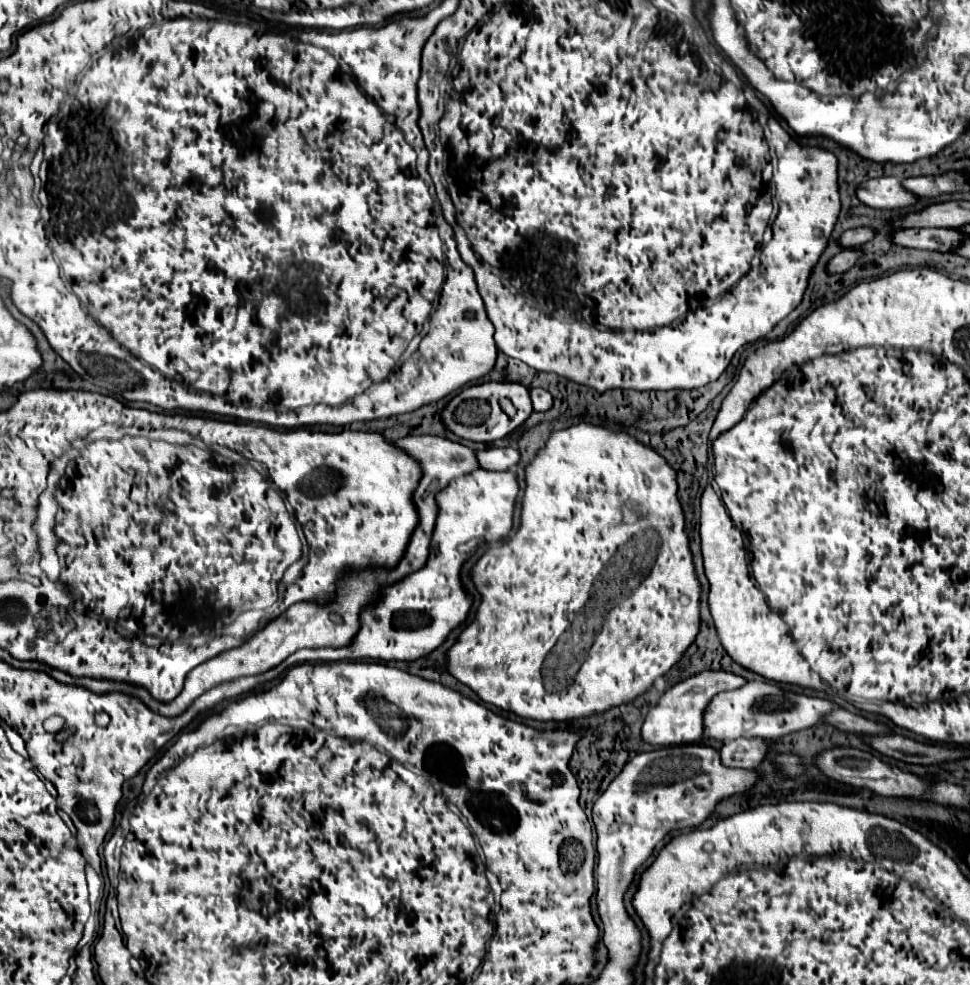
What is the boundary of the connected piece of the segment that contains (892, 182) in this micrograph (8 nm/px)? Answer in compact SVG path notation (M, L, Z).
M879 177L867 179L855 189L857 199L873 209L903 209L917 201L915 195L899 187L897 177Z

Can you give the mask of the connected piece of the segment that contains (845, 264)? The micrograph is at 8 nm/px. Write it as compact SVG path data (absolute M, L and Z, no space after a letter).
M843 249L841 253L837 253L833 259L829 259L825 271L829 275L835 275L835 273L845 273L849 267L853 267L853 263L861 257L859 251L853 251L853 249Z

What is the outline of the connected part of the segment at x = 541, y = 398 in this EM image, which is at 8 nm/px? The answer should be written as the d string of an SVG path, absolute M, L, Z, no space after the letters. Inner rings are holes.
M529 389L533 411L549 411L553 405L553 397L545 389Z

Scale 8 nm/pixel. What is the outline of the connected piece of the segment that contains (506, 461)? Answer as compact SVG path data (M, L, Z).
M485 449L475 453L477 463L481 469L487 471L509 471L519 463L519 451L517 449Z

